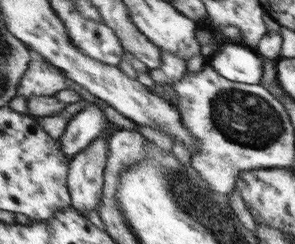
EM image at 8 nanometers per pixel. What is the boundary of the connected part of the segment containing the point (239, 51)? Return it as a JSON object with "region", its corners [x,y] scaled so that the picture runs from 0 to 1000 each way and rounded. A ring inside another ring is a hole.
{"region":[[[800,172],[759,176],[702,254],[793,336],[885,344],[895,311],[895,254],[875,213]]]}

